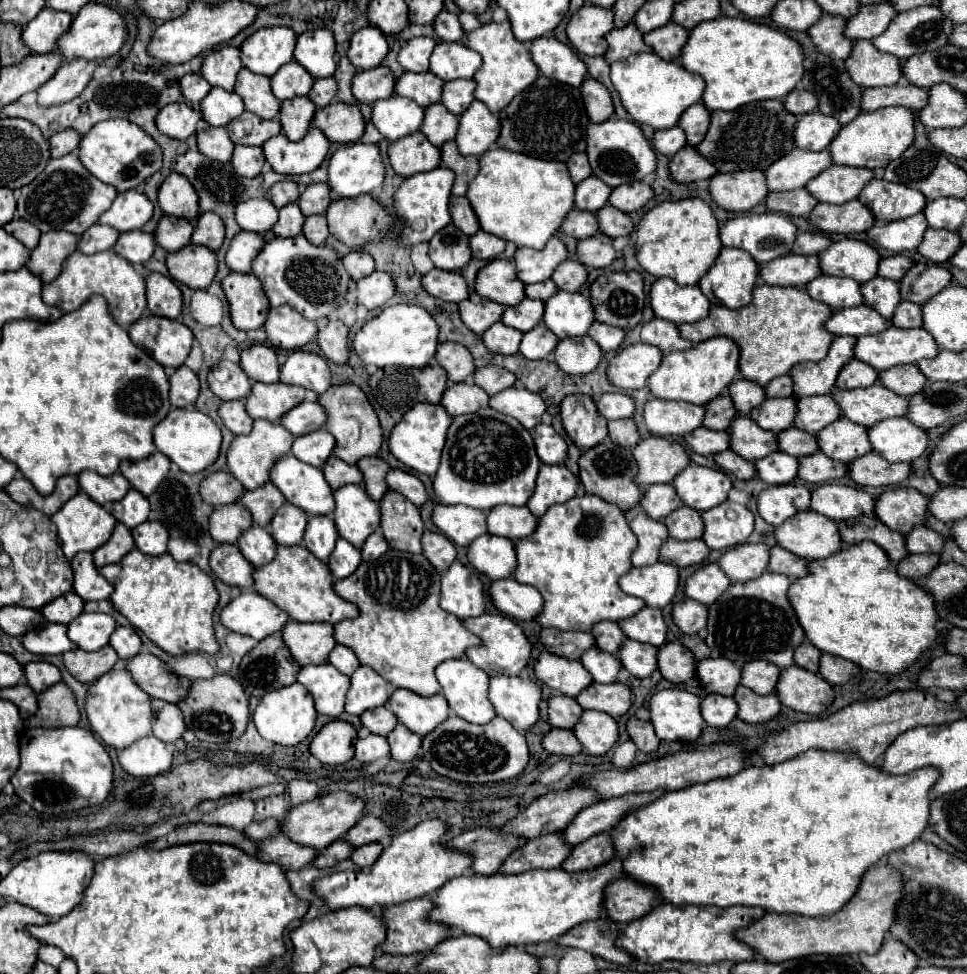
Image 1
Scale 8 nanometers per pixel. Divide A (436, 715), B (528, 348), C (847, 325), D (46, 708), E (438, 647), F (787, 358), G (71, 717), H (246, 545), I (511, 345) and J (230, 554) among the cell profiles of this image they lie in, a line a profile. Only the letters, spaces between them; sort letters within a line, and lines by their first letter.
A
B
C
D G
E
F
H
I
J

